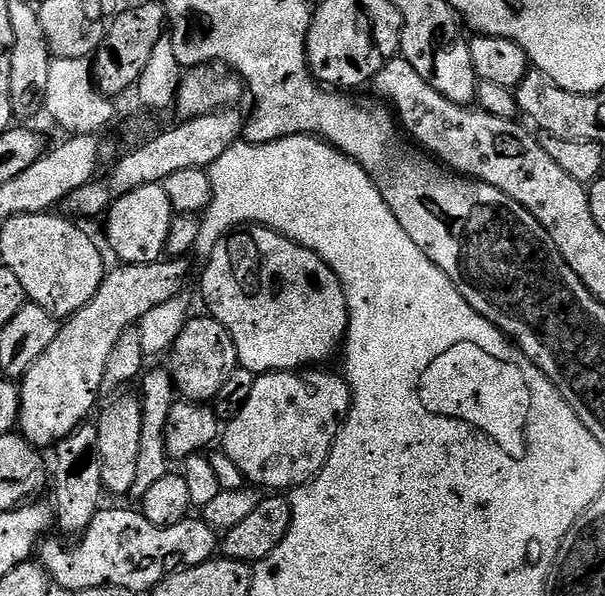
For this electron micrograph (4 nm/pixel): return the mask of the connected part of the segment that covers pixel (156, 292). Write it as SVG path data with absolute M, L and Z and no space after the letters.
M163 259L143 265L119 264L118 269L111 268L107 272L106 278L100 283L100 291L90 300L89 305L65 318L48 351L44 351L44 355L36 359L36 363L20 381L17 428L31 445L42 451L49 450L63 441L69 433L76 431L89 418L86 416L90 412L95 412L94 404L98 401L98 393L103 392L104 367L108 367L108 354L112 347L116 347L116 339L120 339L126 329L148 315L152 307L160 307L160 303L168 303L183 292L186 276L190 273L190 265L186 261L189 260Z

